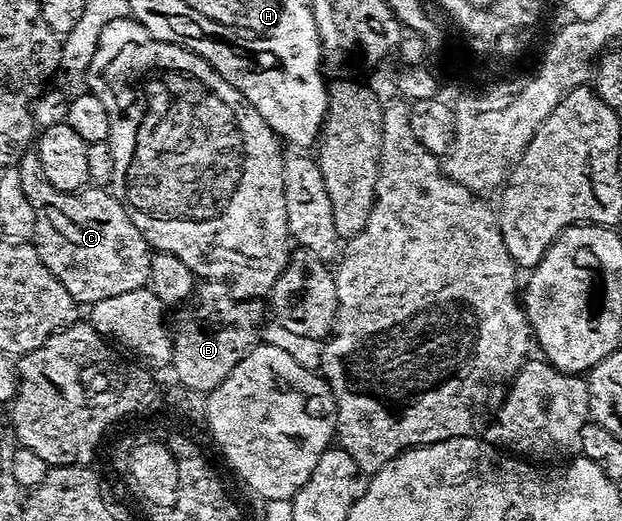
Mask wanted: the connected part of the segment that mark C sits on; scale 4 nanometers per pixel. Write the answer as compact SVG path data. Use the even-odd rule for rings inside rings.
M26 151L19 161L19 171L23 182L23 192L35 210L35 230L33 240L39 258L63 286L67 286L67 294L77 300L78 305L92 306L95 302L103 302L103 298L111 298L114 294L127 294L127 290L139 290L149 282L151 258L153 252L143 234L131 222L127 210L113 197L112 191L94 186L86 186L80 192L60 192L45 181L41 172L41 163L36 151Z

